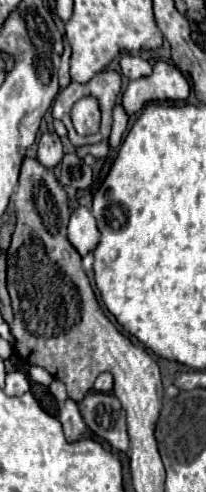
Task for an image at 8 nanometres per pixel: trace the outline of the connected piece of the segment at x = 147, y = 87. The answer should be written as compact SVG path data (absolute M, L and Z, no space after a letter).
M157 61L153 73L135 79L123 93L123 109L127 115L139 113L151 101L185 101L189 97L189 83L185 75L171 63Z

